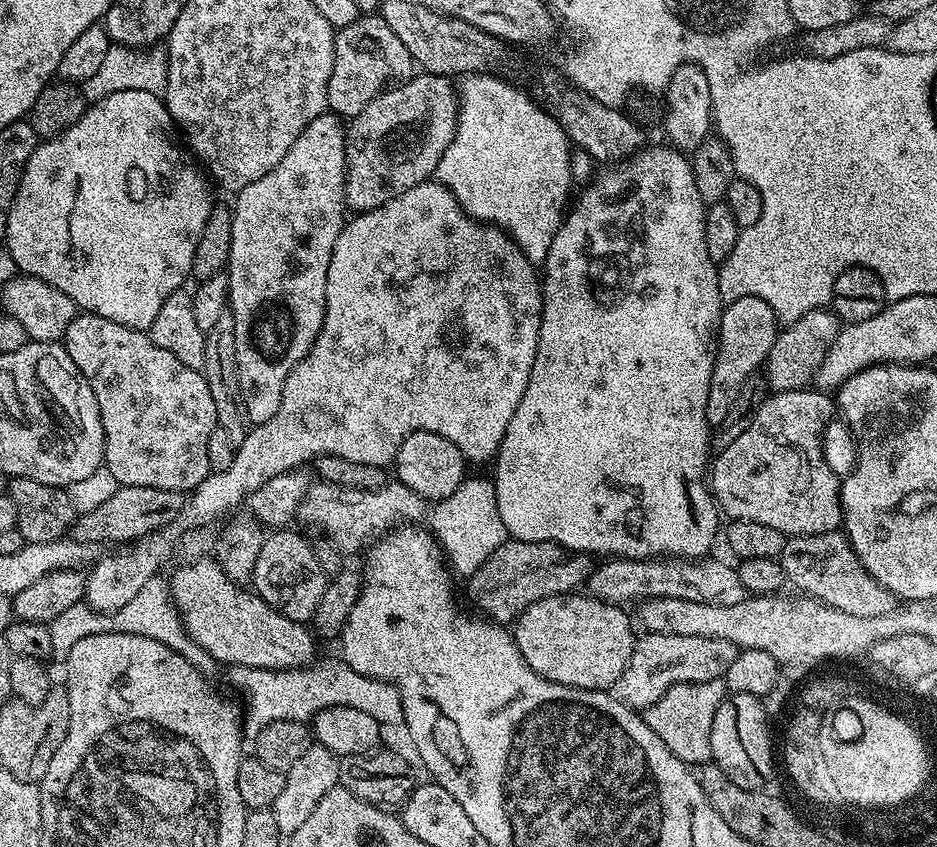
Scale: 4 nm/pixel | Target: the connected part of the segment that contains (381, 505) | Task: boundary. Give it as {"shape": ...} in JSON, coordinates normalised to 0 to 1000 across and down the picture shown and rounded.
{"shape":[[[337,569],[320,591],[319,613],[324,613],[333,623],[343,623],[345,632],[365,654],[392,648],[394,643],[413,633],[419,623],[440,621],[455,609],[455,591],[438,574],[426,569],[413,569],[401,577],[370,576]]]}

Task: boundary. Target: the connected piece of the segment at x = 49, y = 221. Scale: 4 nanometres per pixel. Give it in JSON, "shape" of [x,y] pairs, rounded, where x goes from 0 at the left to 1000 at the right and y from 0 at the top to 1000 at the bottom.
{"shape":[[[126,106],[126,111],[117,111],[95,122],[88,139],[83,139],[83,144],[76,146],[70,155],[39,169],[36,182],[32,182],[32,187],[26,192],[23,210],[11,243],[6,272],[2,275],[3,292],[11,300],[11,305],[15,305],[18,318],[25,325],[53,333],[53,338],[66,342],[66,347],[76,352],[82,365],[91,370],[117,375],[117,380],[130,380],[130,385],[150,390],[159,387],[173,357],[177,357],[184,345],[193,344],[197,339],[196,329],[200,332],[204,327],[207,295],[211,295],[216,272],[228,244],[226,231],[222,228],[223,209],[216,202],[215,195],[202,183],[197,171],[188,166],[188,161],[190,162],[190,152],[172,115],[156,106]]]}

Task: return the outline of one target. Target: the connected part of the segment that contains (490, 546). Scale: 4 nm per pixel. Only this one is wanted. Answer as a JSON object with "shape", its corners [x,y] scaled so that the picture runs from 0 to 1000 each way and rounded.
{"shape":[[[496,563],[496,567],[490,571],[489,576],[480,583],[479,588],[466,591],[460,601],[459,614],[461,609],[461,619],[459,626],[463,634],[469,639],[471,651],[475,655],[475,660],[479,669],[493,682],[498,682],[509,675],[513,671],[514,665],[523,659],[523,654],[536,645],[543,636],[542,627],[539,619],[535,616],[534,608],[530,602],[529,574],[524,566]]]}

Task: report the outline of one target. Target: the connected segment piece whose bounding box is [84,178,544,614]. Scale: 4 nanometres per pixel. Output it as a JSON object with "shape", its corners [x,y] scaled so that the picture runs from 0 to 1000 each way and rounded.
{"shape":[[[464,210],[453,213],[446,220],[438,220],[438,224],[433,224],[429,229],[425,229],[420,234],[416,234],[412,240],[408,243],[403,243],[399,248],[377,254],[375,259],[368,263],[367,270],[361,276],[361,281],[356,286],[356,300],[352,300],[352,314],[348,319],[348,340],[346,342],[344,360],[346,362],[346,379],[342,385],[342,393],[337,397],[331,419],[318,426],[318,429],[309,437],[309,442],[305,446],[305,456],[301,456],[301,475],[297,479],[297,489],[292,489],[292,494],[288,494],[284,498],[266,504],[263,517],[258,523],[252,525],[250,545],[245,545],[244,553],[237,555],[236,557],[226,557],[218,568],[215,569],[215,571],[212,571],[210,576],[205,577],[203,584],[200,587],[196,601],[192,604],[190,617],[180,619],[178,623],[172,623],[170,628],[161,628],[157,633],[150,634],[140,645],[132,645],[127,649],[121,651],[124,652],[121,656],[108,655],[106,660],[97,667],[96,674],[98,674],[98,677],[96,674],[93,677],[92,684],[94,691],[90,698],[90,708],[92,710],[94,718],[96,715],[102,723],[116,723],[116,725],[123,725],[130,720],[134,715],[134,711],[139,711],[139,706],[143,706],[143,701],[147,701],[147,697],[152,697],[152,692],[156,692],[156,687],[168,684],[170,675],[166,674],[169,674],[170,671],[178,664],[179,655],[182,654],[184,647],[186,652],[186,643],[189,641],[194,625],[204,626],[207,623],[218,623],[219,621],[223,621],[222,619],[228,617],[229,614],[235,613],[239,608],[239,610],[242,610],[244,606],[248,604],[245,603],[247,600],[252,600],[255,595],[257,599],[257,596],[264,591],[265,586],[267,583],[271,583],[271,579],[275,579],[275,574],[280,574],[284,569],[288,569],[288,564],[292,564],[302,557],[309,557],[319,554],[321,550],[324,550],[324,547],[328,549],[330,545],[334,545],[342,538],[360,538],[361,541],[372,542],[374,545],[390,547],[394,550],[403,550],[413,554],[415,549],[422,544],[423,537],[425,536],[425,527],[429,527],[429,522],[432,517],[443,510],[458,510],[459,512],[472,512],[472,517],[480,517],[480,522],[485,522],[485,527],[489,527],[489,531],[493,531],[496,544],[504,547],[505,543],[506,547],[512,548],[515,543],[524,544],[526,540],[528,540],[530,531],[534,530],[536,517],[540,512],[540,503],[544,503],[544,494],[549,494],[549,484],[553,484],[553,475],[557,475],[557,465],[561,465],[561,451],[566,451],[566,437],[570,432],[570,418],[572,417],[572,410],[574,409],[574,394],[576,393],[576,381],[578,380],[578,371],[581,370],[581,342],[578,339],[577,322],[574,320],[573,313],[569,311],[569,308],[565,307],[561,299],[552,290],[551,285],[547,283],[546,280],[538,273],[538,270],[529,268],[529,266],[524,262],[505,260],[504,256],[496,253],[495,244],[488,238],[485,234],[485,229],[475,217],[471,217],[470,214]]]}

